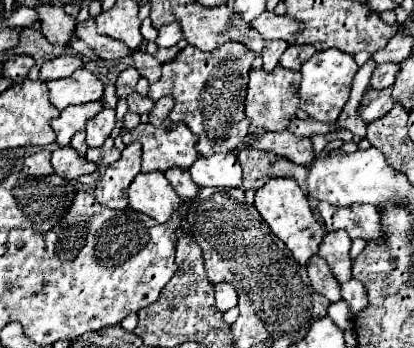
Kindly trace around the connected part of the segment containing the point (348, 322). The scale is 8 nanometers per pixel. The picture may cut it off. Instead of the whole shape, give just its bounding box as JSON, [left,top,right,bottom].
[328,299,354,331]

